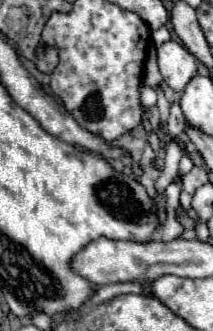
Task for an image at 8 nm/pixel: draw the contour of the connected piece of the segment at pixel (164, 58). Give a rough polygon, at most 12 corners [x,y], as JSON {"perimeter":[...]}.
{"perimeter":[[179,42],[157,48],[169,88],[183,92],[197,74],[197,60]]}

